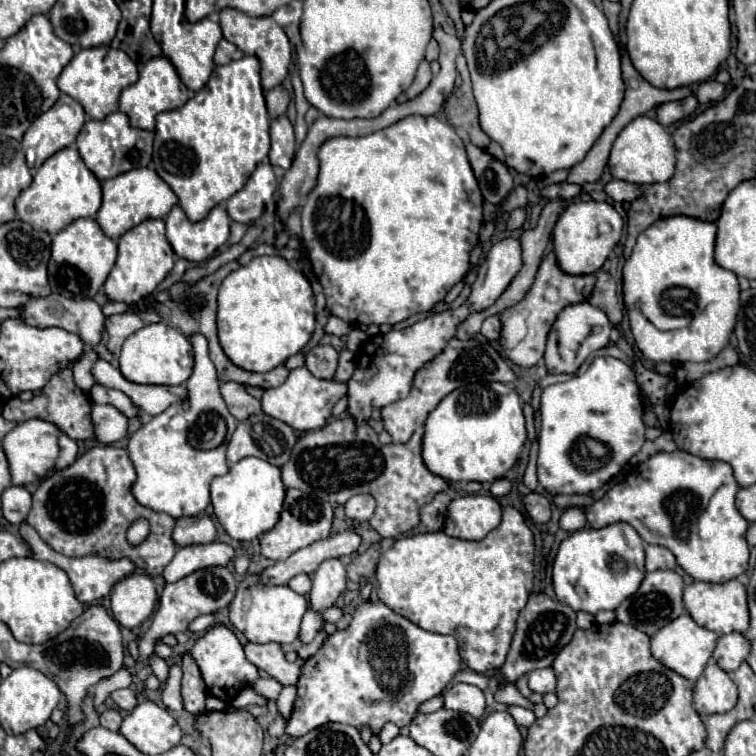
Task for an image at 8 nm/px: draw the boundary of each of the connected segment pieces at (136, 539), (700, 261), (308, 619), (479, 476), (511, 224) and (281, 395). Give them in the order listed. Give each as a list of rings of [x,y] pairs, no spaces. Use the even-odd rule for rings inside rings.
[[[137,519],[133,521],[133,525],[127,529],[127,533],[131,533],[131,545],[139,545],[141,541],[145,541],[145,537],[149,535],[149,523],[145,519]]]
[[[677,215],[655,221],[645,229],[623,267],[623,301],[631,323],[633,339],[649,363],[711,361],[729,343],[739,313],[737,275],[719,267],[713,259],[717,227],[709,221]]]
[[[307,609],[305,617],[303,617],[303,623],[301,623],[301,633],[299,633],[301,641],[303,643],[309,643],[321,627],[323,627],[323,621],[321,621],[319,613],[313,611],[313,609]]]
[[[471,383],[455,389],[429,413],[421,455],[427,469],[445,481],[495,481],[519,459],[527,439],[519,395],[505,383]]]
[[[515,209],[515,211],[511,211],[505,227],[507,227],[507,231],[515,231],[515,229],[519,229],[523,225],[523,221],[525,221],[525,211],[523,209]]]
[[[299,367],[289,373],[285,383],[281,383],[279,387],[267,389],[263,393],[261,407],[263,407],[263,413],[291,425],[295,431],[313,431],[313,429],[321,429],[329,421],[333,405],[345,393],[347,393],[347,383],[317,379],[315,375],[309,373],[307,367]]]

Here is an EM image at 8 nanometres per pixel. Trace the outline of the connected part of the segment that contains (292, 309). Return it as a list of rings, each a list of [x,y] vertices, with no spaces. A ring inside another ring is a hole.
[[[279,255],[255,257],[229,273],[219,287],[219,343],[241,369],[267,373],[299,353],[315,331],[315,299],[309,281]]]

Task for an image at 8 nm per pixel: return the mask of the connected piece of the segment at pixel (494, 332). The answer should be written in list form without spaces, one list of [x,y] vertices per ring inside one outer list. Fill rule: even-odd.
[[[497,315],[487,317],[487,319],[483,321],[481,333],[483,333],[487,339],[499,339],[499,337],[501,337],[501,323],[499,323],[499,317],[497,317]]]

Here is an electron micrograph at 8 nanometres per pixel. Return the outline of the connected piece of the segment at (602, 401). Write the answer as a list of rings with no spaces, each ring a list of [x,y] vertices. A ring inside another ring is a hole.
[[[595,357],[585,373],[545,387],[537,455],[539,485],[549,495],[599,491],[646,441],[640,398],[633,371],[615,357]],[[599,447],[605,447],[605,453],[597,453]]]

